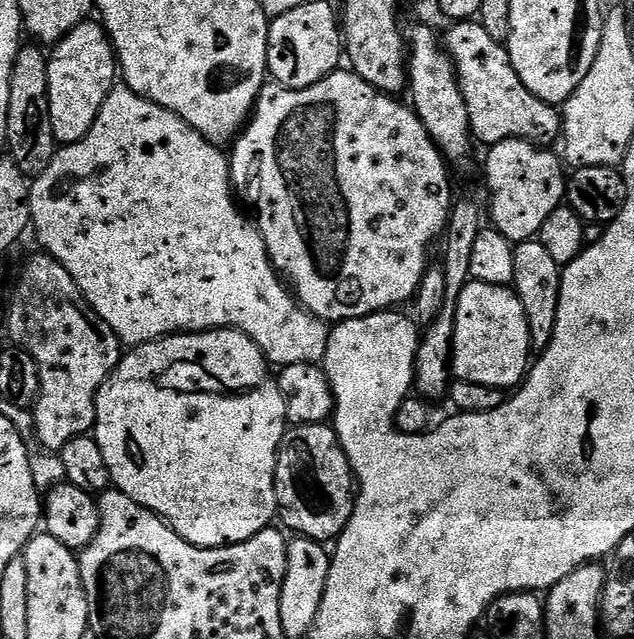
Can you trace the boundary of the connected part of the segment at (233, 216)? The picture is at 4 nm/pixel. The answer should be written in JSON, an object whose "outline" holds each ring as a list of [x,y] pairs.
{"outline":[[[117,83],[112,86],[110,95],[106,95],[106,103],[102,103],[100,114],[94,119],[88,134],[78,143],[57,148],[54,159],[46,167],[46,171],[42,171],[31,182],[28,200],[32,216],[31,228],[34,233],[36,229],[37,239],[44,244],[41,245],[43,252],[58,263],[62,263],[66,271],[70,271],[74,283],[78,283],[82,295],[90,303],[92,310],[103,321],[110,323],[114,335],[118,335],[118,339],[125,346],[145,345],[151,341],[159,341],[162,337],[170,337],[173,333],[207,333],[209,329],[236,329],[239,333],[245,333],[262,350],[265,361],[273,366],[323,362],[330,332],[329,326],[301,307],[295,296],[286,288],[285,282],[272,268],[272,261],[268,258],[266,243],[259,228],[249,218],[248,222],[240,214],[240,209],[232,198],[232,188],[234,185],[230,161],[223,148],[207,141],[198,130],[190,127],[190,123],[166,111],[166,107],[158,107],[158,103],[150,103],[146,98],[139,97],[127,85]]]}

